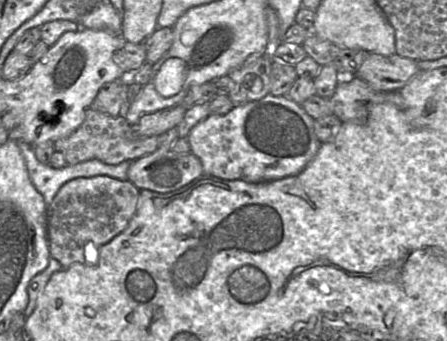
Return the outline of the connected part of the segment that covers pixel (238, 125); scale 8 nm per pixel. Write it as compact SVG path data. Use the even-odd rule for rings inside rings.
M270 93L260 100L235 106L224 115L208 115L191 129L186 139L191 153L201 161L203 175L249 183L300 173L321 145L314 132L314 119L287 96Z

